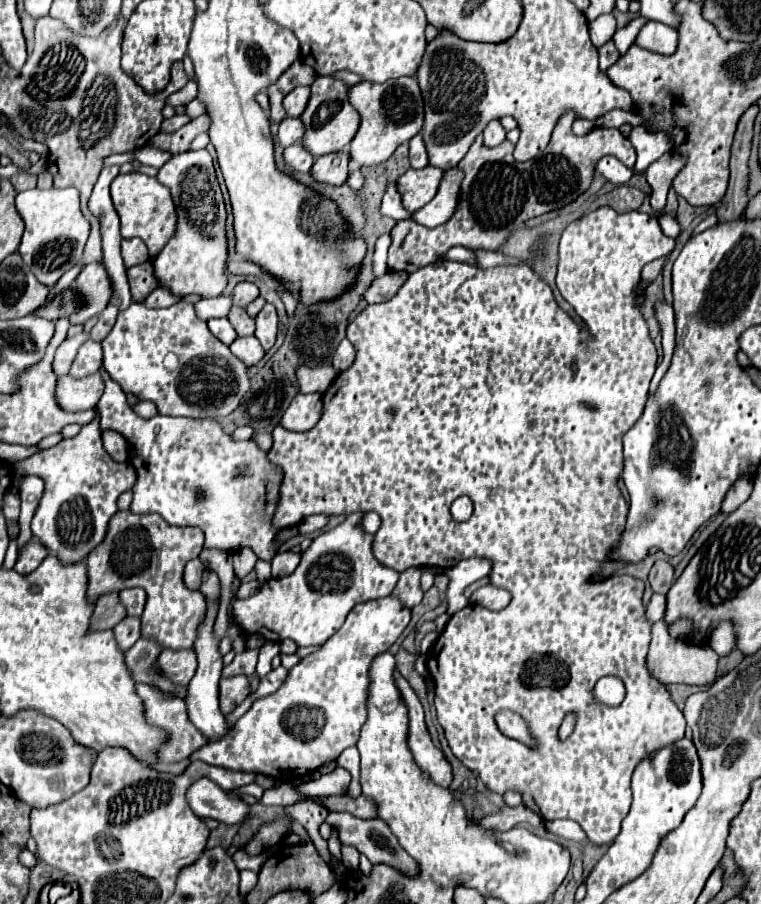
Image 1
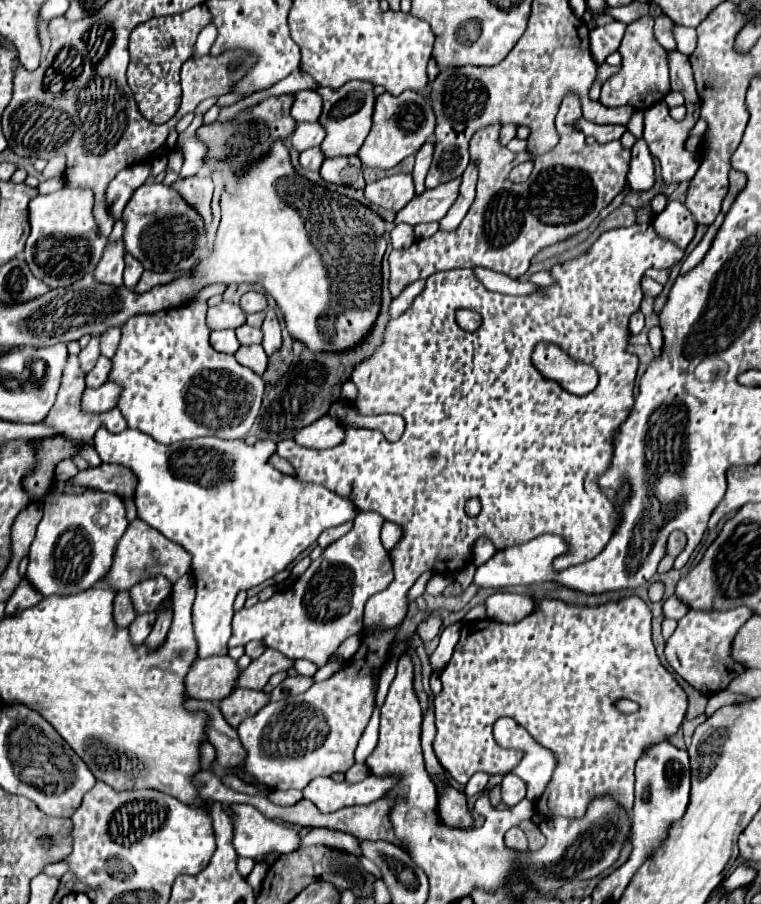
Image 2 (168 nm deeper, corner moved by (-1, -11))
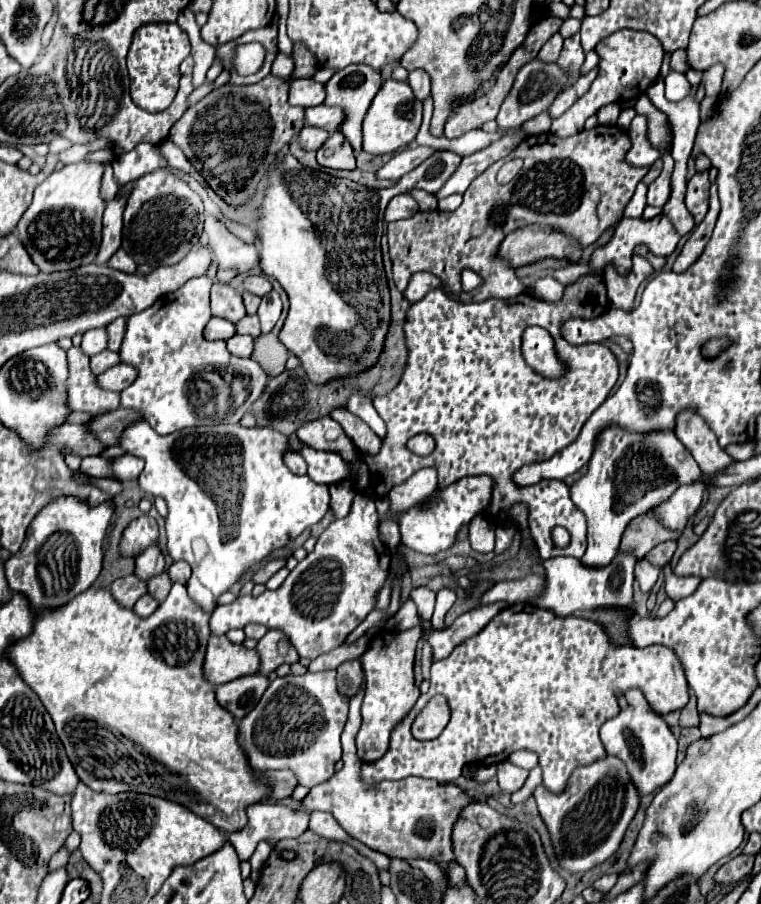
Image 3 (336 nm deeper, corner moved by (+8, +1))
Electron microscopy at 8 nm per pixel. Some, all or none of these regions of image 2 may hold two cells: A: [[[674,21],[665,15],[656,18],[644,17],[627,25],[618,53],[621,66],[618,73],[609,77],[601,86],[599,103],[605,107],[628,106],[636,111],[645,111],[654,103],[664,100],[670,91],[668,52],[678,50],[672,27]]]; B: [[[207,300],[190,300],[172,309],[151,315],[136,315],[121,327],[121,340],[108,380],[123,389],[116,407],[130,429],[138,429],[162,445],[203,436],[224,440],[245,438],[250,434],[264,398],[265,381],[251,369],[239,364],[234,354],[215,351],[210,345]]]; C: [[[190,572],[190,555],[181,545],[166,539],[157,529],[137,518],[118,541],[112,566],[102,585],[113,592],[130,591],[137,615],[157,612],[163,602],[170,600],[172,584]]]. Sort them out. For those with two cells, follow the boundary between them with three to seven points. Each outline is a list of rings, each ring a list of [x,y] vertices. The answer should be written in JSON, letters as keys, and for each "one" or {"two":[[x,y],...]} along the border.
{"A":{"two":[[654,18],[652,24],[653,36],[668,51]]},"B":"one","C":{"two":[[171,584],[165,576],[158,573],[137,582],[130,590]]}}

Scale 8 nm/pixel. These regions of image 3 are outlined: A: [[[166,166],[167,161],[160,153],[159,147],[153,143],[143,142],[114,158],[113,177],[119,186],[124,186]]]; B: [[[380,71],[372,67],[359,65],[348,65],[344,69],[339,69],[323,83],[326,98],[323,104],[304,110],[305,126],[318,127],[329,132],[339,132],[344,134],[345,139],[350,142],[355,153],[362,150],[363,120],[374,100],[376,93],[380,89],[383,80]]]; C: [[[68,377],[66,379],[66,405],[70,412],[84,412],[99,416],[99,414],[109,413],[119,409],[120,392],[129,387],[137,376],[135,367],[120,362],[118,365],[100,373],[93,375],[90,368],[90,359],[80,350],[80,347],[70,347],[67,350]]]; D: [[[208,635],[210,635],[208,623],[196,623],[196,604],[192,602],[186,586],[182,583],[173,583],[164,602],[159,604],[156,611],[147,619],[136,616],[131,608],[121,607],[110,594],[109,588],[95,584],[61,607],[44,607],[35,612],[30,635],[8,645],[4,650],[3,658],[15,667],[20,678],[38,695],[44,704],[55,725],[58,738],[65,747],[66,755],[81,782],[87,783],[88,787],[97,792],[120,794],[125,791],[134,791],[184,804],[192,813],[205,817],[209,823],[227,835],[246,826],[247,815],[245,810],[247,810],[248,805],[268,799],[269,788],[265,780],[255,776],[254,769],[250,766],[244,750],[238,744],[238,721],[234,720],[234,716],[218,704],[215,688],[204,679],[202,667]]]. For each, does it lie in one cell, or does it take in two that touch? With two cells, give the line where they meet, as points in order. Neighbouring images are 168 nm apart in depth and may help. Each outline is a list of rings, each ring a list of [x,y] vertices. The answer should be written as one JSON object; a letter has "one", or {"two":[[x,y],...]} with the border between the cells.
{"A":"one","B":{"two":[[322,104],[337,106],[342,111],[343,119],[338,125],[338,129]]},"C":{"two":[[96,376],[95,382],[101,388],[119,393]]},"D":"one"}

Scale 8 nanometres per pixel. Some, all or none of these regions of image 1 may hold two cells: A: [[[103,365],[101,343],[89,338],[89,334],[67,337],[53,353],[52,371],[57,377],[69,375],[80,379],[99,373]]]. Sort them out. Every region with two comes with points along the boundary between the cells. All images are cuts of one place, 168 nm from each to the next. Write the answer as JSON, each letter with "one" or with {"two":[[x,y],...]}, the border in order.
{"A":{"two":[[88,336],[77,349],[66,372],[67,374]]}}

